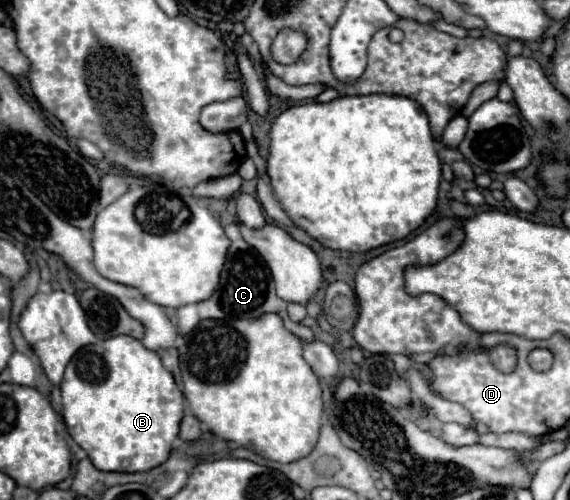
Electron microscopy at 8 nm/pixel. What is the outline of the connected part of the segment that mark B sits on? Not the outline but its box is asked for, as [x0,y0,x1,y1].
[60,335,184,471]

